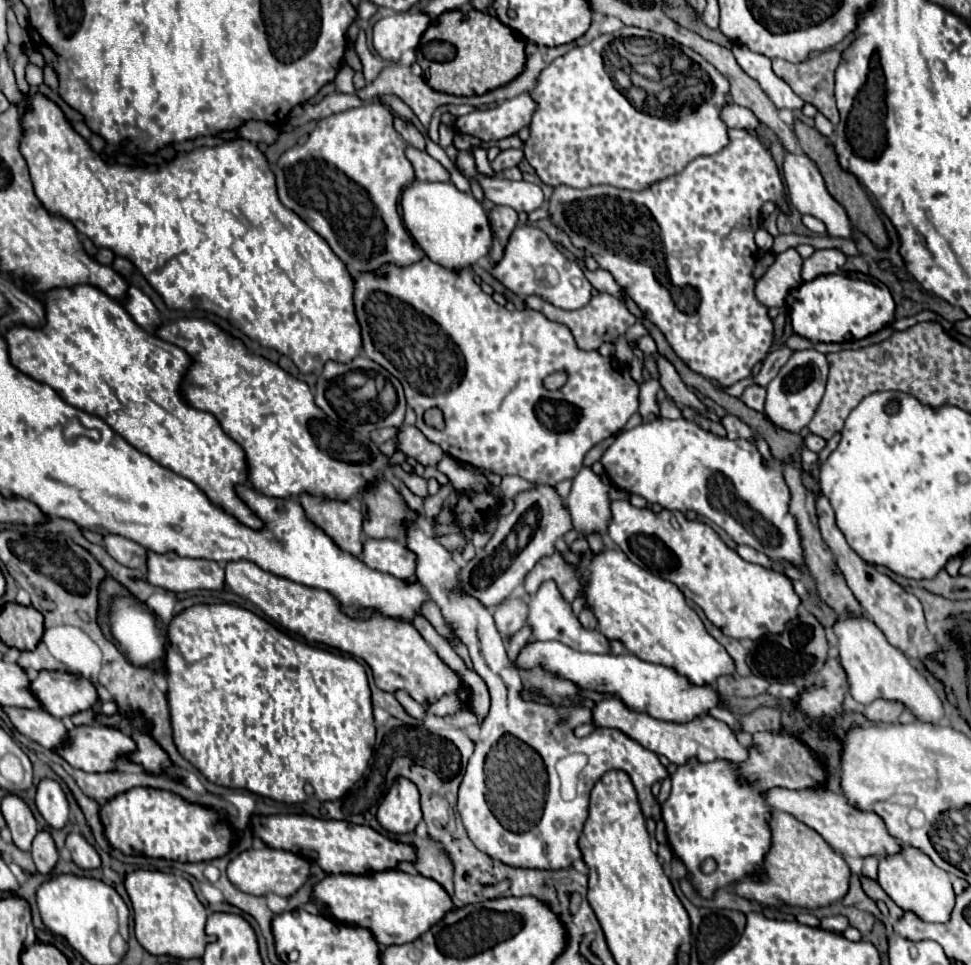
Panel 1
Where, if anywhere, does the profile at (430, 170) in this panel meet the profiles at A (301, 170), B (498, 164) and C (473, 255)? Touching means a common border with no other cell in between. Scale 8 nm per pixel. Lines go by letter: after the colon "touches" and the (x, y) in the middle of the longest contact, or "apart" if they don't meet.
A: touches (409, 162)
B: apart
C: touches (432, 181)

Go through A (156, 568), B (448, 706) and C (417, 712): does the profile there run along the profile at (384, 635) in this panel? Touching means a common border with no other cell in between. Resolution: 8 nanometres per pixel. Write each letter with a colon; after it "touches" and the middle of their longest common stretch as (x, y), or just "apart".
A: touches (223, 575)
B: touches (445, 695)
C: touches (411, 698)

